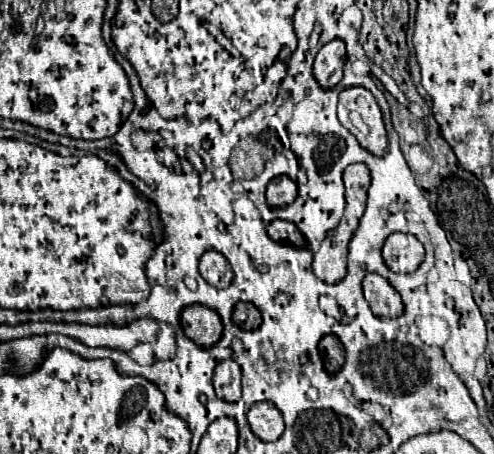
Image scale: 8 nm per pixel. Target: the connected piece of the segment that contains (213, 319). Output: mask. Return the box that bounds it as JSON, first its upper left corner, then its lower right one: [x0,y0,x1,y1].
[181,304,223,348]

